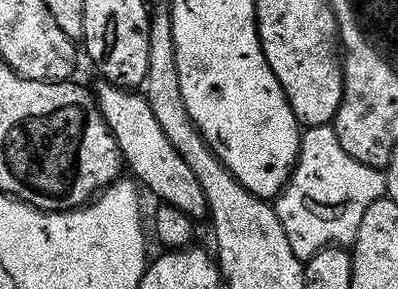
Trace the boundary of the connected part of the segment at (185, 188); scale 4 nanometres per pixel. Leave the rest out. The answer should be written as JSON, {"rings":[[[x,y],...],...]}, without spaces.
{"rings":[[[107,83],[95,86],[94,92],[102,115],[118,143],[123,164],[132,168],[131,176],[145,190],[148,188],[154,196],[160,197],[156,199],[163,204],[178,207],[178,211],[186,211],[186,215],[193,219],[205,216],[208,201],[204,197],[204,188],[198,183],[194,171],[186,167],[186,159],[174,151],[174,143],[166,139],[162,127],[158,127],[158,119],[154,119],[154,111],[150,111],[150,103],[143,92]]]}

